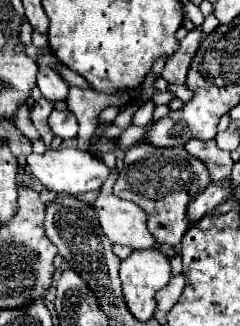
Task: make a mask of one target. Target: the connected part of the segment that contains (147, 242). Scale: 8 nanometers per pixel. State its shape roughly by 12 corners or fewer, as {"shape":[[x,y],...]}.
{"shape":[[110,173],[95,210],[113,244],[177,254],[149,234],[145,212],[113,196]]}

